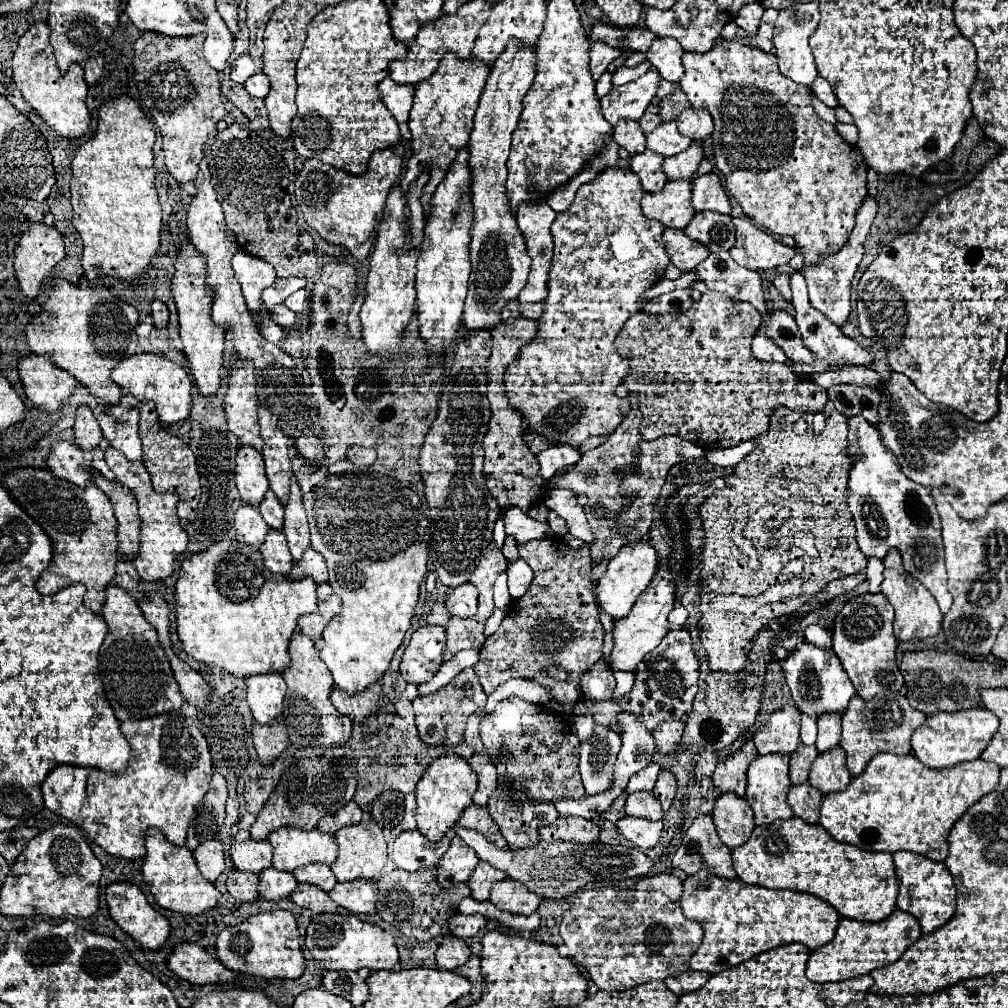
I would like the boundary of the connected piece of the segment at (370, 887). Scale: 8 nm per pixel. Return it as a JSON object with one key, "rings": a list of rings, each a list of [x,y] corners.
{"rings":[[[354,880],[336,884],[330,892],[330,898],[352,912],[354,916],[368,916],[376,912],[378,888],[372,880]]]}

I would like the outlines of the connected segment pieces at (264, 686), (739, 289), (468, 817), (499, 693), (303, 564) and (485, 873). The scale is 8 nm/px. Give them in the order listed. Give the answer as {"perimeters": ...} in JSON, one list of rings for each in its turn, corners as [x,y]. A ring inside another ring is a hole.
{"perimeters":[[[[280,674],[252,676],[246,680],[248,686],[248,706],[258,724],[274,724],[282,716],[282,702],[286,694],[286,684]]],[[[730,252],[710,254],[698,266],[700,280],[714,292],[730,296],[734,302],[748,302],[752,304],[762,316],[766,310],[766,300],[762,292],[760,274],[748,268],[738,266]]],[[[474,804],[468,806],[464,812],[462,812],[462,818],[458,820],[458,826],[462,828],[472,828],[480,834],[484,834],[492,844],[496,844],[500,850],[508,848],[506,840],[500,836],[498,828],[496,828],[496,822],[488,816],[488,810],[486,808],[476,808]]],[[[508,680],[504,684],[500,684],[490,696],[488,696],[488,702],[484,706],[484,712],[492,712],[494,706],[504,700],[504,698],[510,698],[510,696],[518,696],[522,698],[524,702],[532,702],[532,704],[542,704],[542,702],[548,702],[552,700],[546,692],[546,688],[542,688],[536,680]]],[[[306,548],[304,550],[304,556],[300,560],[300,564],[294,564],[292,566],[292,572],[290,572],[290,580],[302,580],[302,578],[312,578],[316,584],[326,584],[328,582],[328,570],[326,570],[326,562],[324,558],[312,550],[312,548]]],[[[480,862],[480,864],[474,868],[472,878],[468,880],[468,886],[470,886],[470,890],[472,890],[472,898],[474,898],[474,900],[480,900],[480,902],[488,900],[492,884],[494,884],[494,882],[500,882],[500,880],[504,880],[504,878],[506,878],[504,872],[500,872],[500,870],[496,870],[496,868],[490,868],[490,864]]]]}

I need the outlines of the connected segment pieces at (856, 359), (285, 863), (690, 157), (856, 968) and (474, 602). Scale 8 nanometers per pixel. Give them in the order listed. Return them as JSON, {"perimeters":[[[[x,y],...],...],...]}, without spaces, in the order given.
{"perimeters":[[[[794,272],[790,274],[790,288],[792,288],[792,304],[796,308],[796,324],[800,328],[800,334],[802,334],[802,340],[808,348],[812,348],[812,352],[816,352],[816,362],[814,364],[792,364],[792,370],[800,376],[800,380],[808,380],[808,376],[804,376],[804,372],[800,372],[800,368],[814,368],[816,366],[816,372],[822,372],[824,368],[834,368],[834,366],[870,366],[872,364],[872,354],[868,350],[864,350],[860,344],[856,344],[854,340],[846,338],[842,334],[840,328],[836,328],[832,322],[828,322],[820,310],[816,310],[812,304],[810,304],[810,298],[808,298],[808,290],[806,290],[806,284],[804,284],[804,278],[800,276],[800,272]]],[[[280,828],[272,832],[268,842],[274,848],[274,868],[276,870],[296,870],[314,862],[332,864],[338,856],[338,846],[334,836],[314,830]]],[[[694,142],[692,148],[664,158],[664,174],[668,180],[684,180],[684,178],[694,178],[696,176],[696,168],[700,164],[700,160],[704,158],[704,150],[702,150],[702,142]]],[[[898,908],[882,922],[856,922],[850,918],[842,918],[834,940],[810,952],[806,976],[812,982],[838,982],[870,974],[874,968],[882,968],[896,962],[904,954],[904,950],[914,944],[920,936],[922,932],[918,920],[912,914],[900,912]]],[[[470,582],[454,588],[446,600],[448,612],[456,618],[472,618],[476,614],[476,606],[478,606],[478,590]]]]}

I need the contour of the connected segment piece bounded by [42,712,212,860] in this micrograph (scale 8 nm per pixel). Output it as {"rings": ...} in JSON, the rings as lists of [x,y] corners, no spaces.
{"rings":[[[172,712],[172,716],[154,716],[152,720],[126,720],[124,724],[120,724],[120,730],[132,746],[126,772],[108,774],[96,768],[82,768],[72,764],[56,766],[42,784],[42,796],[46,808],[76,824],[94,844],[98,844],[110,856],[120,856],[126,860],[142,860],[144,858],[142,838],[146,828],[152,826],[160,828],[170,844],[184,846],[186,830],[196,810],[196,804],[204,798],[204,794],[210,788],[212,756],[206,738],[198,730],[196,720],[180,712]]]}

